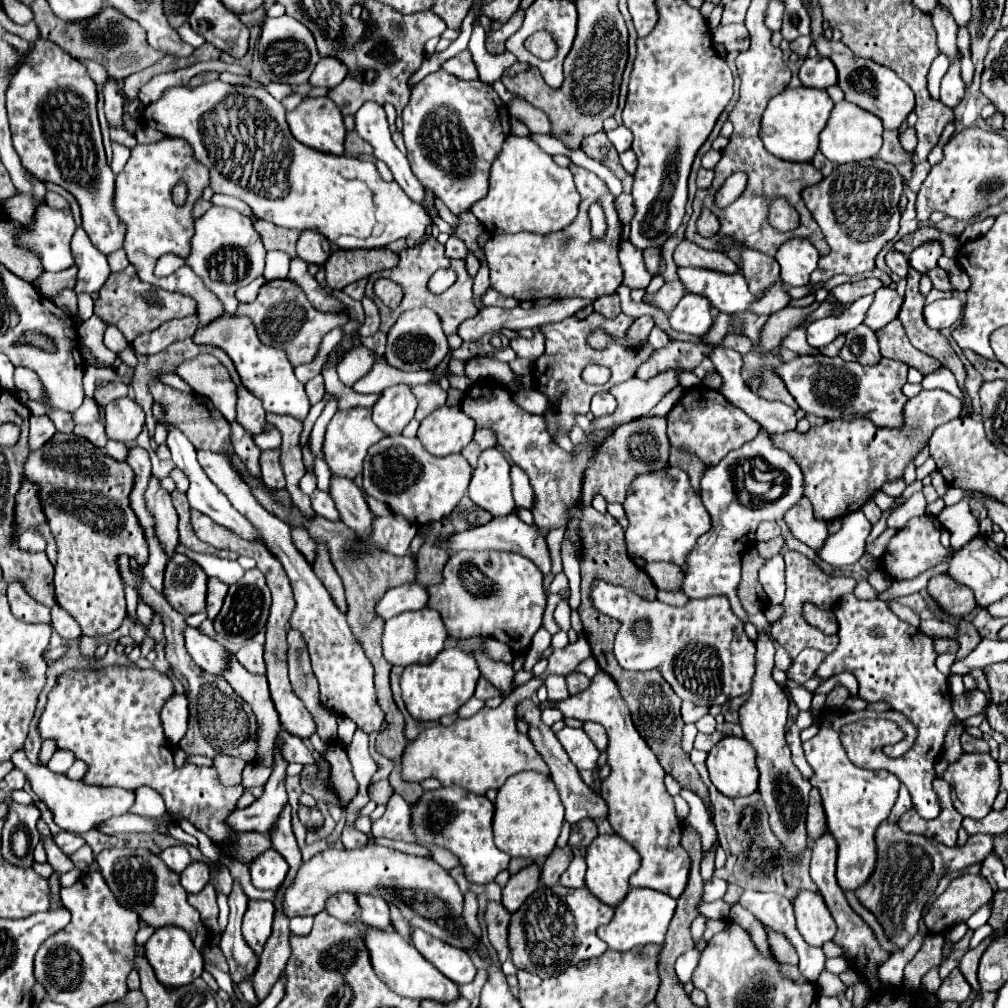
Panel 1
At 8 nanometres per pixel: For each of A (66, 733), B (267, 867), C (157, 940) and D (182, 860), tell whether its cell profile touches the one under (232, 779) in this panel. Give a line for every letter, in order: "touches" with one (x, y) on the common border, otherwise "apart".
A: touches (220, 782)
B: apart
C: apart
D: apart

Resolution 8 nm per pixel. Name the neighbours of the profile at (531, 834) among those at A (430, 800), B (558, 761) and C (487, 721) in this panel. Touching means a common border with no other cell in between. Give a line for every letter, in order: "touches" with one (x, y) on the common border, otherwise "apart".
A: touches (493, 835)
B: touches (558, 795)
C: touches (522, 771)

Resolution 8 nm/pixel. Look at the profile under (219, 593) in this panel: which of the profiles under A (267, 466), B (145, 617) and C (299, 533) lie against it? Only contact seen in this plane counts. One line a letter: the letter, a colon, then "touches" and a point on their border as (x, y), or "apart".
A: apart
B: apart
C: apart

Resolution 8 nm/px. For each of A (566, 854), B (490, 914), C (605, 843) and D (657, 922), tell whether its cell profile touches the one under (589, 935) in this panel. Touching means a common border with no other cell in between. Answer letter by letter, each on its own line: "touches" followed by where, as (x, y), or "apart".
A: touches (550, 885)
B: touches (506, 936)
C: touches (598, 897)
D: touches (603, 925)

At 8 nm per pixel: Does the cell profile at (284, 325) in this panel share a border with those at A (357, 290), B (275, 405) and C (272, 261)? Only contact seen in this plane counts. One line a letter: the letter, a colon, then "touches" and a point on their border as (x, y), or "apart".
A: apart
B: touches (265, 343)
C: touches (276, 279)

